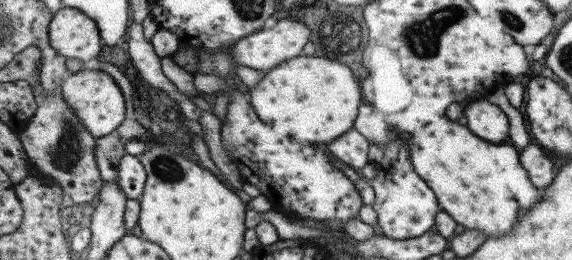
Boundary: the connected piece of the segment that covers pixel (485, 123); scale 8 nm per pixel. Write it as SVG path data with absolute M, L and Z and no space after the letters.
M488 98L480 101L469 101L464 115L468 127L477 137L495 144L505 144L510 141L510 118L500 106L495 106Z

